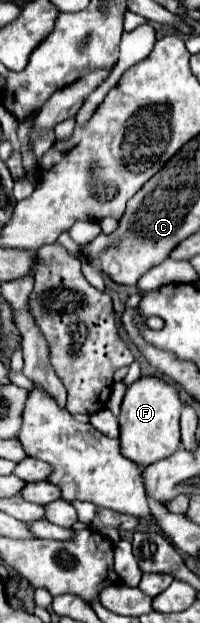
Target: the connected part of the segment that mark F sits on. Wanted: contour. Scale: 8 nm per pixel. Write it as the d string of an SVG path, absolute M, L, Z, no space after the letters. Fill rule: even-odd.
M140 377L134 381L122 401L120 411L120 447L124 457L138 465L150 465L172 455L180 447L180 411L182 401L176 387L160 377Z

